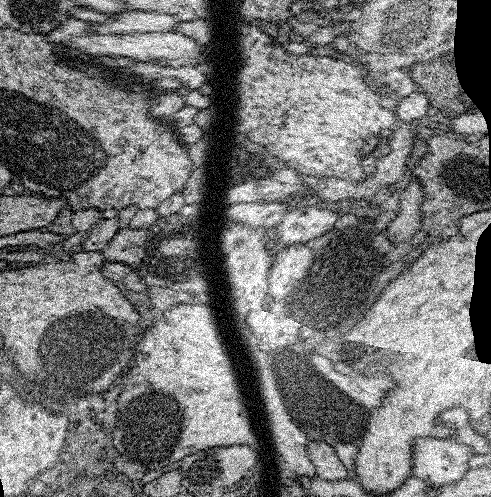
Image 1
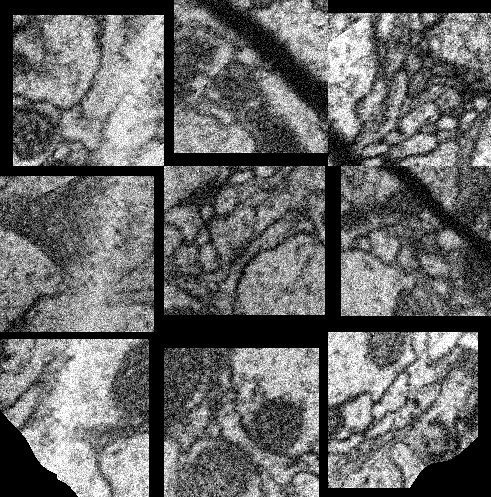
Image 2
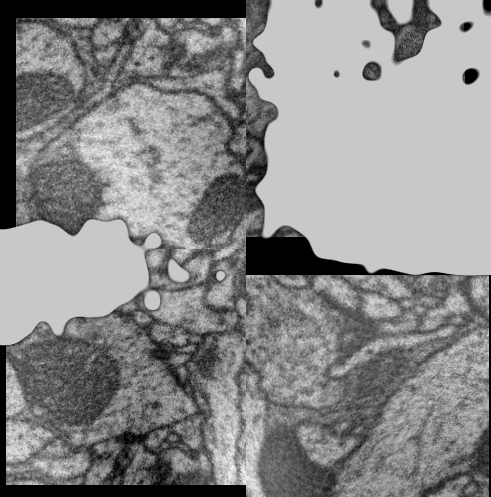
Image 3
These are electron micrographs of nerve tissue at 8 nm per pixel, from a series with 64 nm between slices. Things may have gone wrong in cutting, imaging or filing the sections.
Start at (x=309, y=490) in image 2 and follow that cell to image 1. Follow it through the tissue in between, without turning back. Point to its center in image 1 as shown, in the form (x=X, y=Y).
(x=168, y=485)

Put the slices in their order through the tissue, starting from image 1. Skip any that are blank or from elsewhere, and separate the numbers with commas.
1, 3, 2

